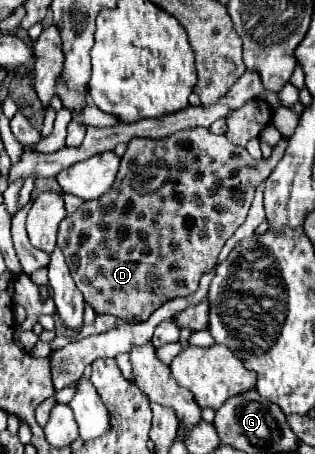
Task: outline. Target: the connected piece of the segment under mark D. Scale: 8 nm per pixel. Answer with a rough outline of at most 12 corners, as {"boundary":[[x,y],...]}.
{"boundary":[[205,127],[131,139],[59,225],[95,313],[191,295],[270,158]]}

